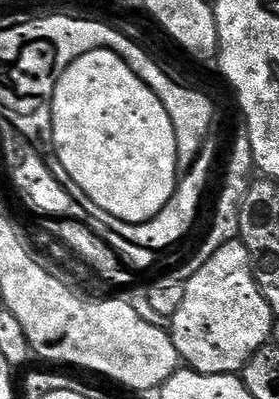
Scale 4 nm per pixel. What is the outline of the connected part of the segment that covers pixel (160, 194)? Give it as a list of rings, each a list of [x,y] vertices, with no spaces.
[[[113,51],[81,55],[57,78],[53,94],[53,145],[63,169],[71,173],[71,181],[83,189],[89,202],[119,221],[151,221],[171,201],[177,188],[179,164],[171,117],[163,109],[163,101]]]

